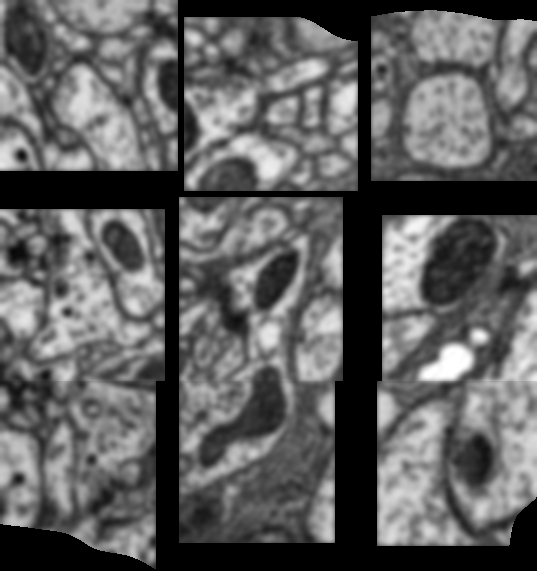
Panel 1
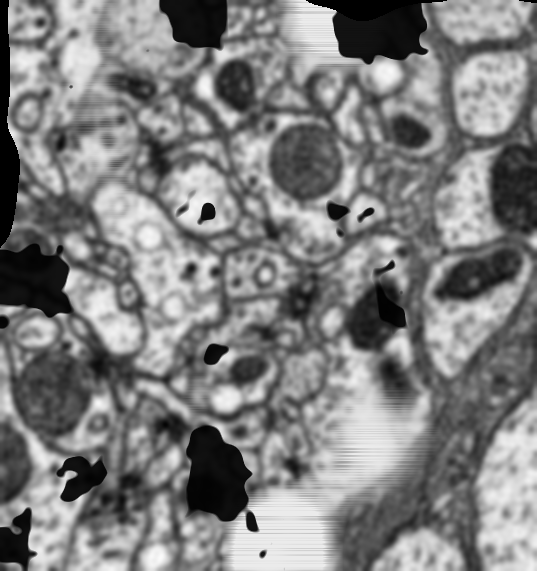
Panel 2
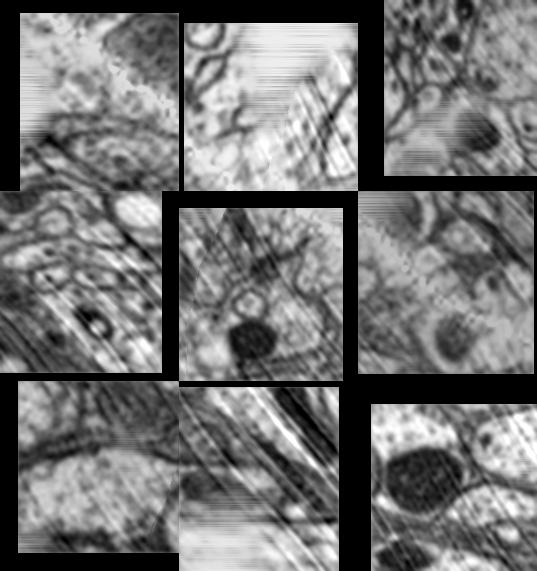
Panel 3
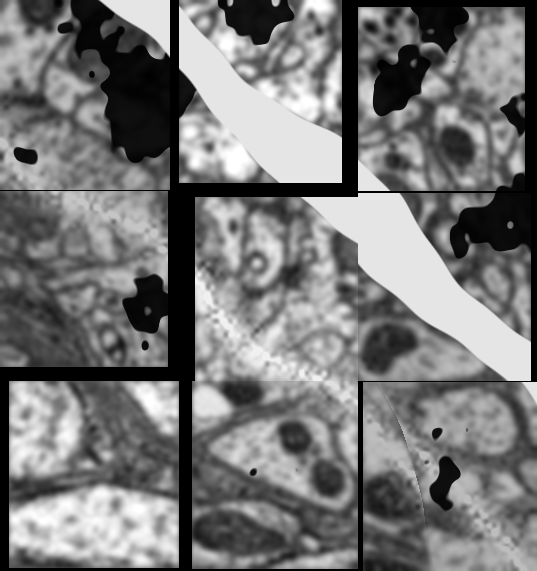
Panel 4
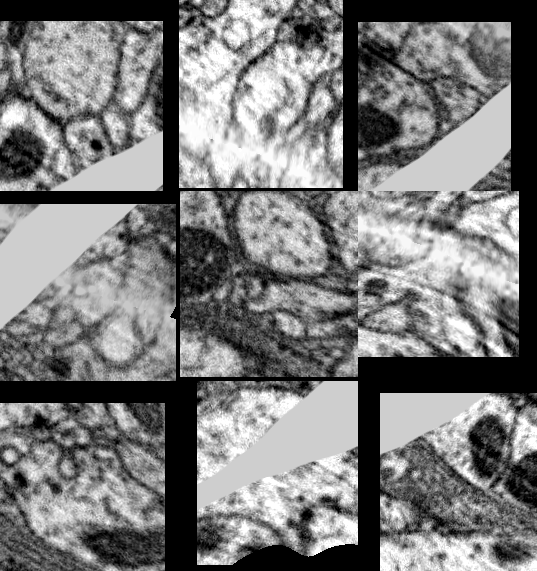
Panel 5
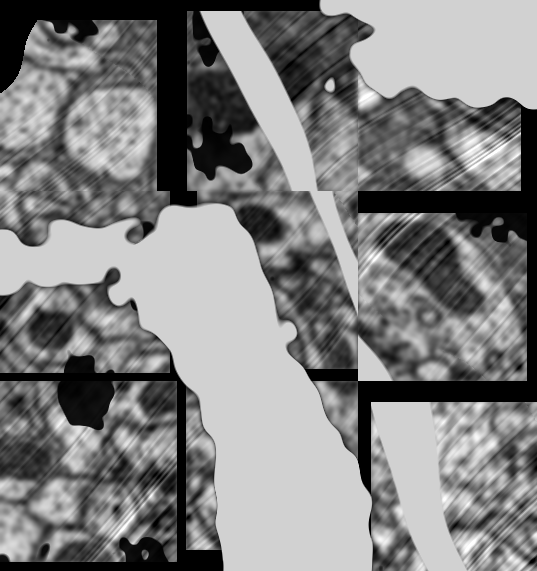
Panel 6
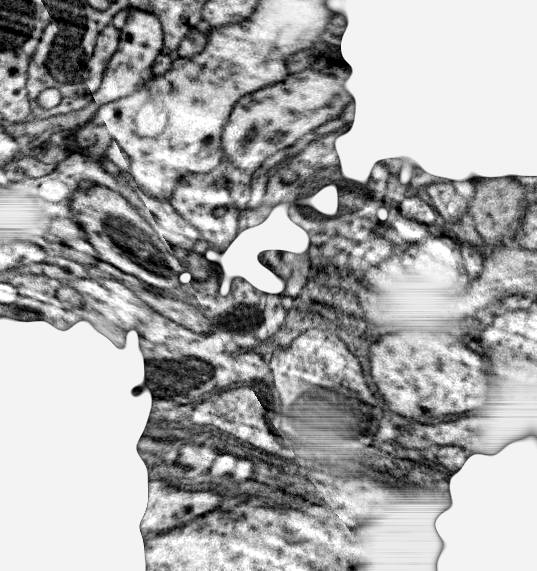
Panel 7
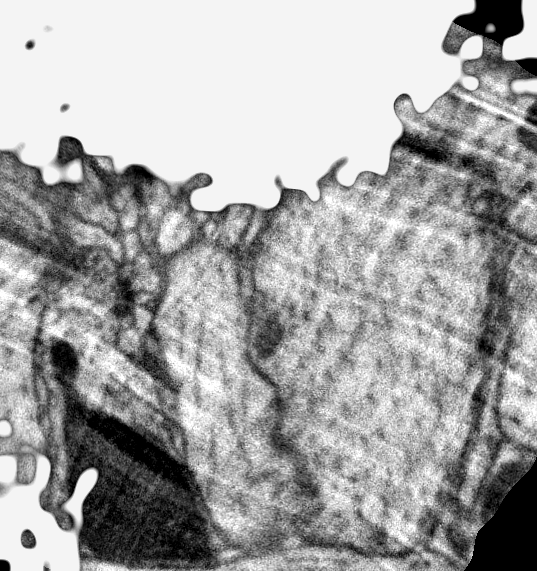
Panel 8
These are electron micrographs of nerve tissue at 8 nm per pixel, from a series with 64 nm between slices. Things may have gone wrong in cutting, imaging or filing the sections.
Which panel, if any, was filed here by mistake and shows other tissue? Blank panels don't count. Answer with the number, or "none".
8

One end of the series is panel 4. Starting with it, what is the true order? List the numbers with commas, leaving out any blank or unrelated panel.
4, 3, 2, 5, 7, 1, 6

